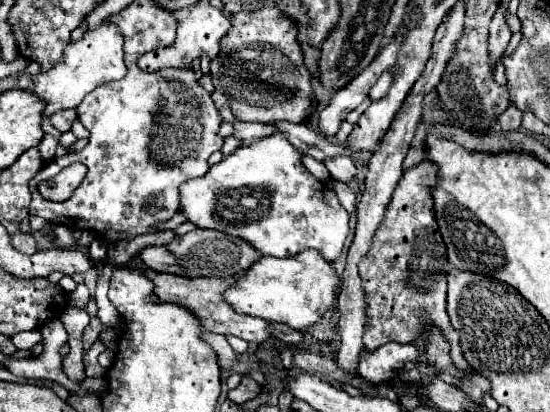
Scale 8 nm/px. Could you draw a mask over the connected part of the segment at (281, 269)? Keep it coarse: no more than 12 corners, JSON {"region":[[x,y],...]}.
{"region":[[319,252],[261,256],[225,296],[305,332],[341,292]]}

